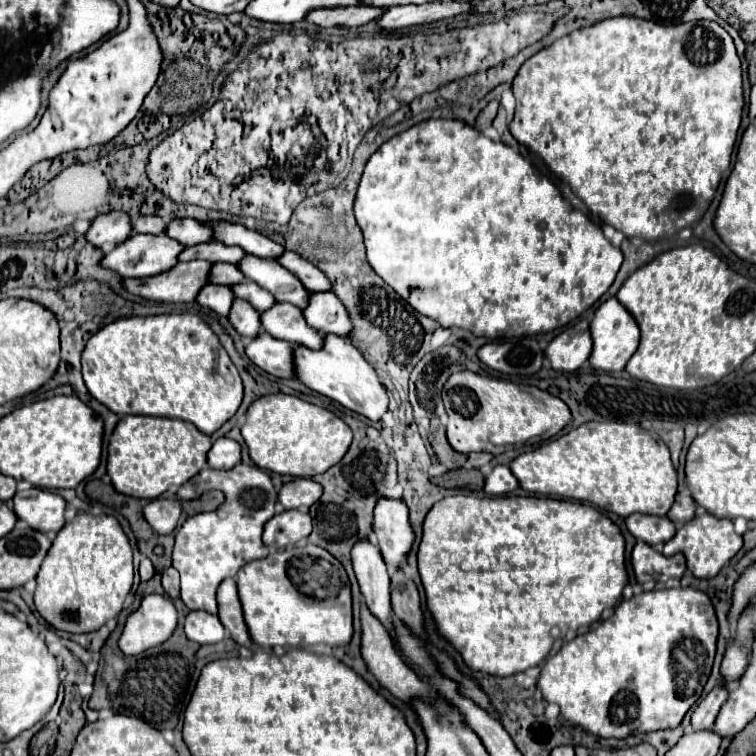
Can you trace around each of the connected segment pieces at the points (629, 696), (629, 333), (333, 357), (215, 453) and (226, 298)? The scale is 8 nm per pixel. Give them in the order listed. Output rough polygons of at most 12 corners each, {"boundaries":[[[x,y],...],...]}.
{"boundaries":[[[643,591],[549,657],[537,687],[597,737],[673,729],[719,623]],[[611,297],[591,321],[593,369],[617,373],[639,347],[639,325]],[[351,341],[295,347],[297,379],[371,421],[389,395]],[[217,439],[207,455],[213,469],[233,469],[241,463],[241,445]],[[205,285],[197,295],[199,305],[219,315],[229,315],[233,291]]]}

